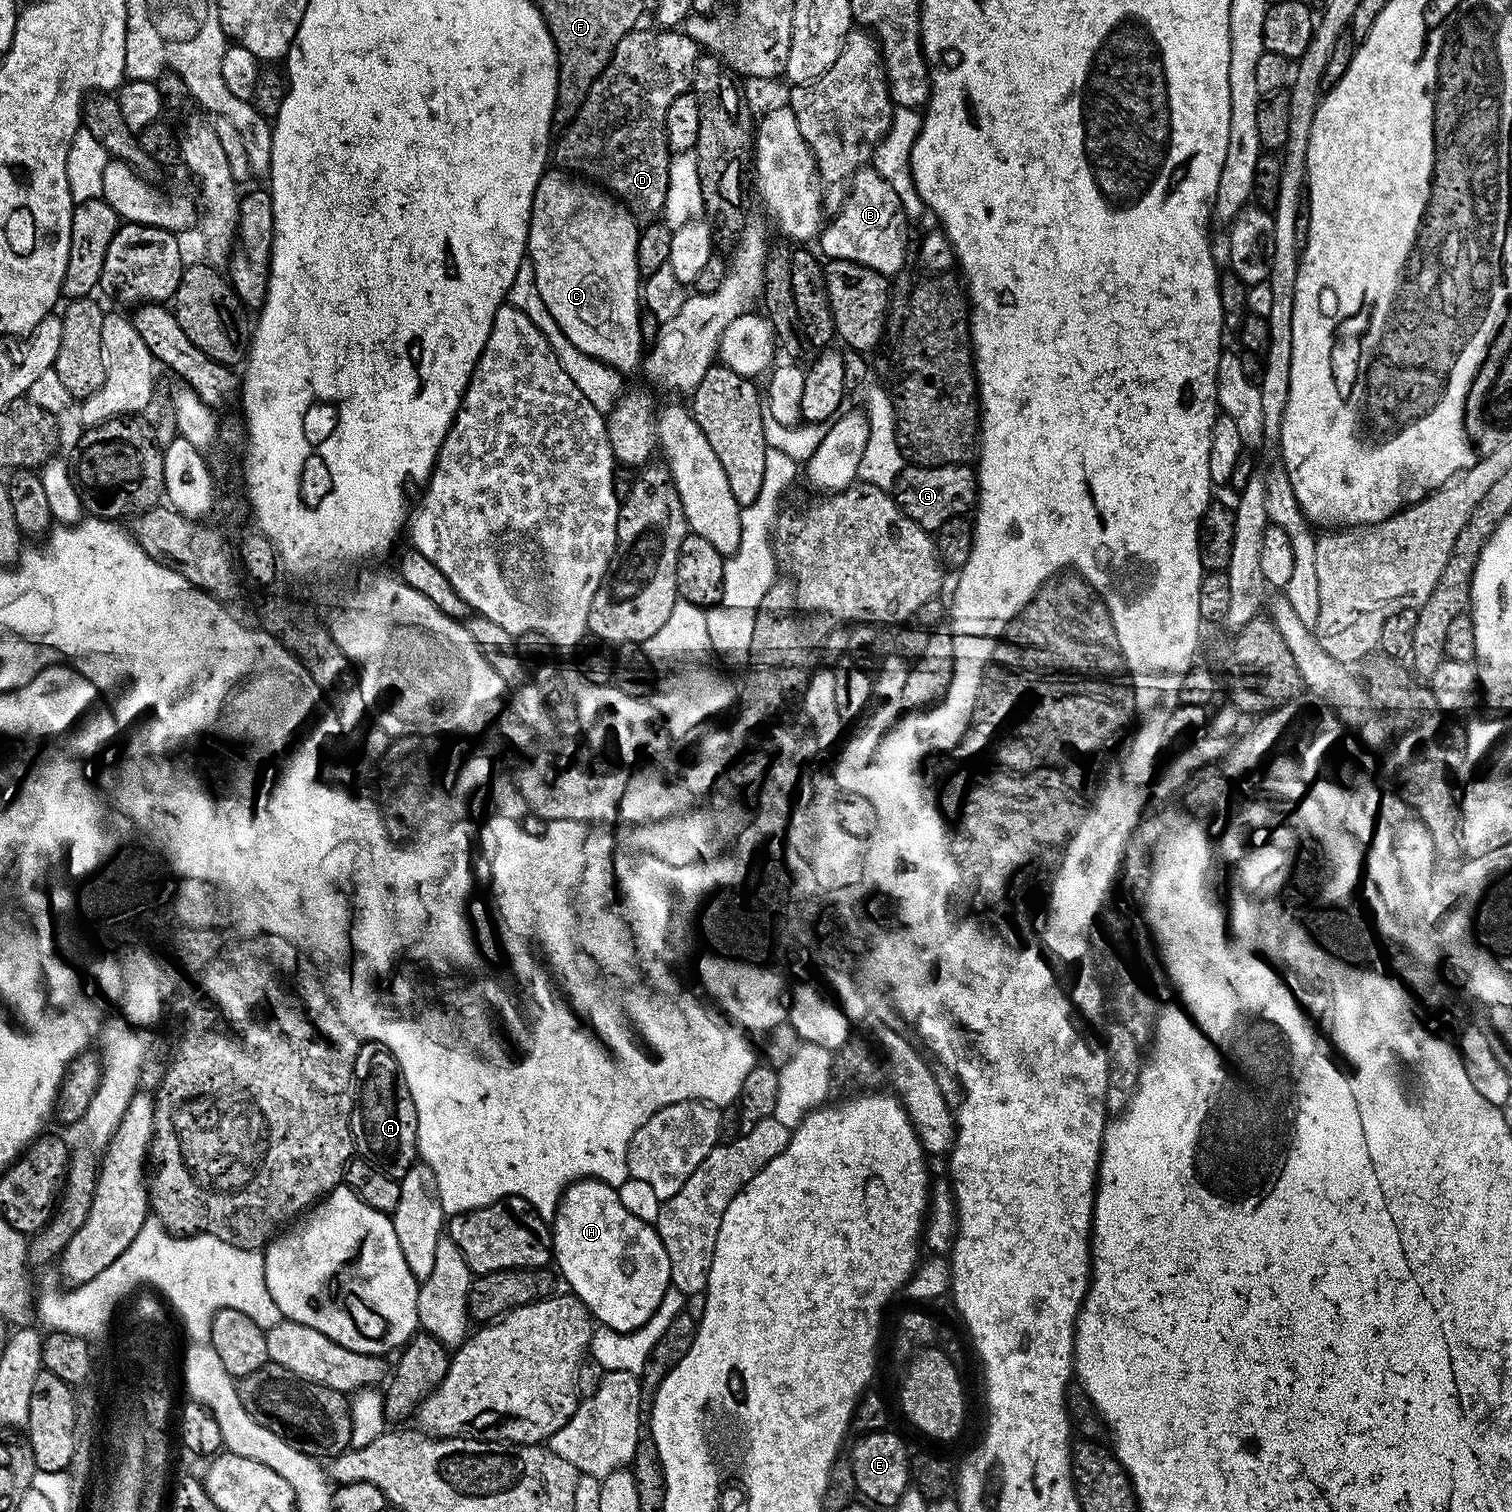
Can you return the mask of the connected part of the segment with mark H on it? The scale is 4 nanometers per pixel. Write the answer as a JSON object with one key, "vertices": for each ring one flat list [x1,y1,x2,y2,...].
{"vertices":[[577,1178,564,1189,556,1215,550,1224,552,1230,552,1255,559,1275,569,1284,571,1295,578,1297,597,1321,613,1333,624,1333,642,1327,650,1319,672,1282,670,1254,662,1246,660,1235,653,1225,634,1218,622,1206,617,1189,606,1182,591,1178]]}

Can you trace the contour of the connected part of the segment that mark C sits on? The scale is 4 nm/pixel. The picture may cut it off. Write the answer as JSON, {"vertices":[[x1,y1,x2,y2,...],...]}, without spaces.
{"vertices":[[549,167,542,174,532,199,526,256,534,266,538,294,546,310,550,310,550,318,558,322,562,334,566,334,568,341,580,351,581,355,591,356,593,361,605,364,609,368,625,370,624,368,634,367,635,369,642,360,642,349,640,350,642,279,636,261,642,229,636,225,626,205,621,204,616,197,593,186,587,179,577,178,559,167,556,168]]}

